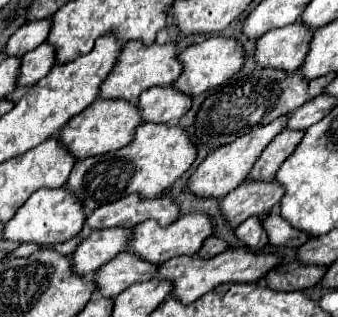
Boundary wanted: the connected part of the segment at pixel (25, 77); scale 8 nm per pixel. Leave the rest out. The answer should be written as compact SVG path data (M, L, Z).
M42 42L38 48L30 50L26 56L22 56L20 72L16 78L16 88L34 86L46 72L50 72L52 66L54 66L54 48L50 48L50 44L46 46L46 42Z

